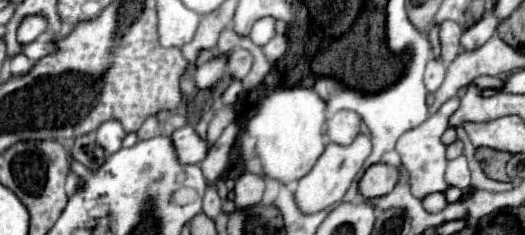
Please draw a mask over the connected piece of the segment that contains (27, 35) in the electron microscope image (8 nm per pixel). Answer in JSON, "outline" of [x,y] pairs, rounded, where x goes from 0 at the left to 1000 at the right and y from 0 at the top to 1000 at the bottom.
{"outline":[[[55,68],[55,77],[48,77],[40,94],[36,128],[32,128],[32,179],[40,196],[59,187],[63,170],[70,170],[86,136],[86,111],[90,111],[90,94],[78,68]]]}

